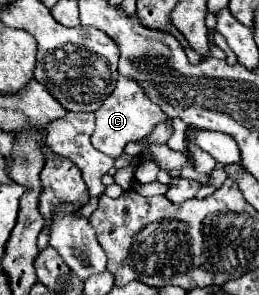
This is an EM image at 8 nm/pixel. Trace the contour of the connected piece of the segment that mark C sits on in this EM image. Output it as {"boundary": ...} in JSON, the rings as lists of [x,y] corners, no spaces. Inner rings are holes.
{"boundary":[[[120,75],[114,93],[102,103],[102,107],[94,115],[96,115],[96,129],[92,133],[92,145],[112,159],[118,158],[129,142],[146,141],[150,131],[158,123],[168,121],[166,113],[160,111],[160,107],[154,101],[150,101],[148,95],[144,95],[144,89],[124,75]]]}

